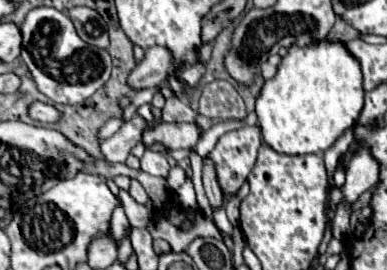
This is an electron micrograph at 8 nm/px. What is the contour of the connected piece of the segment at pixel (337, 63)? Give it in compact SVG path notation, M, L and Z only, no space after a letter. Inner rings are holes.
M313 40L311 46L297 46L293 44L293 48L287 50L287 54L281 58L281 64L277 66L277 74L271 80L265 80L263 88L259 90L257 102L255 102L255 112L257 112L257 120L259 120L259 128L261 128L261 136L263 140L279 154L321 154L327 148L333 146L333 142L343 134L345 128L351 128L355 124L355 120L359 118L359 112L363 110L363 74L361 74L361 66L357 62L357 58L347 50L345 42L335 42L335 40Z

